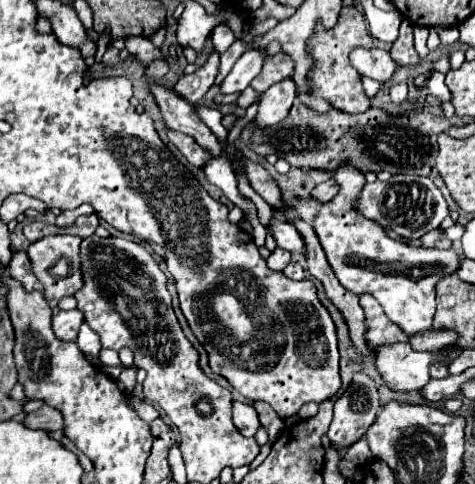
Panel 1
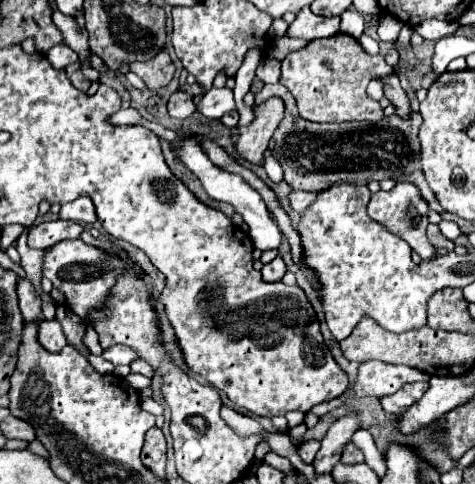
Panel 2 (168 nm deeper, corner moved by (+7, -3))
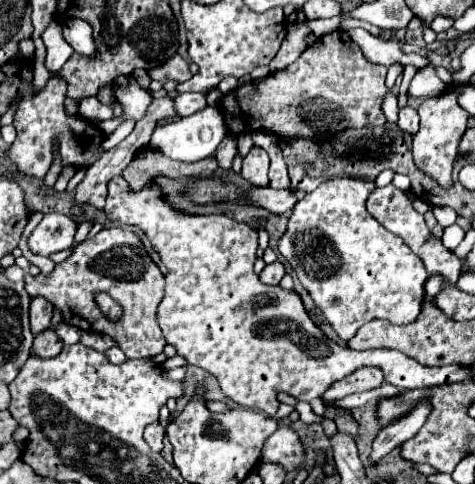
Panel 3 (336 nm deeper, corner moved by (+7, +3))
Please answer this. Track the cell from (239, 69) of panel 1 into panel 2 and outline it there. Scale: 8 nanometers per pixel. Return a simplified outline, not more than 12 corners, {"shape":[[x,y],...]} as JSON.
{"shape":[[211,88],[197,104],[207,118],[235,110],[233,90]]}

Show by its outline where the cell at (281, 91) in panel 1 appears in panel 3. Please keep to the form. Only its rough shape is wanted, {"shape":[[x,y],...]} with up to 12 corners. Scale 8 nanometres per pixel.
{"shape":[[253,148],[241,176],[257,188],[269,186],[269,156]]}

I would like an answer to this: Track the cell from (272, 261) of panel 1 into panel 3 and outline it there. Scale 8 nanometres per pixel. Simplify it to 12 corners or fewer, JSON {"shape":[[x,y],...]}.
{"shape":[[281,262],[267,264],[259,274],[263,284],[277,286],[285,268]]}

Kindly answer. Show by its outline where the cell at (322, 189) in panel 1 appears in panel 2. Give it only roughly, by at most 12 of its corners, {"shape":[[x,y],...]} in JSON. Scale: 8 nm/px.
{"shape":[[295,190],[291,196],[291,206],[297,212],[305,212],[317,192]]}

